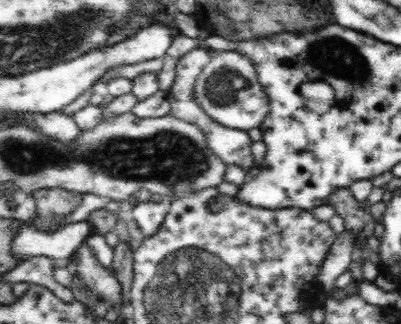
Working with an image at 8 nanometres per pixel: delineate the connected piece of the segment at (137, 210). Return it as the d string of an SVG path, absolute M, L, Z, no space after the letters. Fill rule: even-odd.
M140 201L133 206L128 214L142 231L145 238L154 237L154 234L162 227L166 216L170 213L170 203Z

